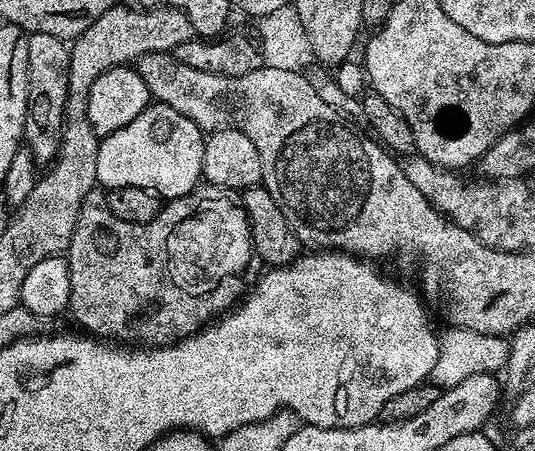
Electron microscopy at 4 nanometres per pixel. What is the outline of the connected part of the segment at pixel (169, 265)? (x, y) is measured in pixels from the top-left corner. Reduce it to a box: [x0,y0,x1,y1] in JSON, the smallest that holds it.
[66,187,254,347]

